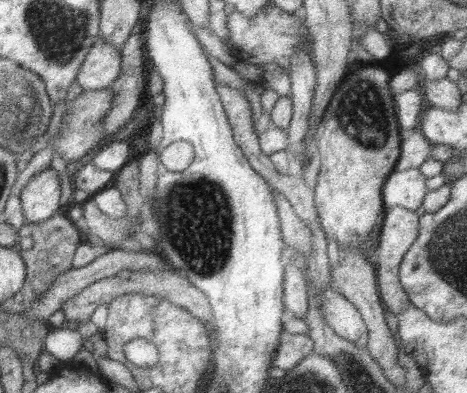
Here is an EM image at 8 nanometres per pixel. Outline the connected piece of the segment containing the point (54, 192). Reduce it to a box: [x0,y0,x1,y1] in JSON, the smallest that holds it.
[19,168,61,224]

